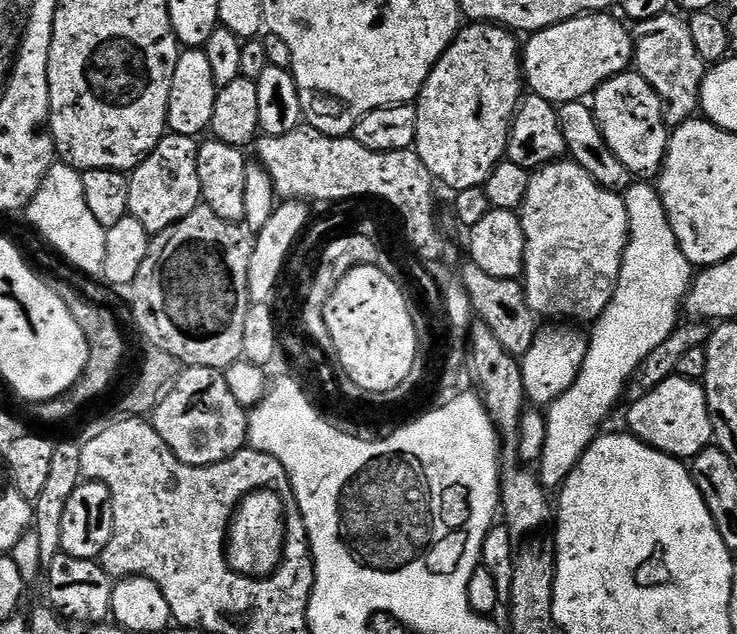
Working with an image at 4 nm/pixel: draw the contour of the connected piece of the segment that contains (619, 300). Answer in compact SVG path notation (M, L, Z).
M634 182L627 192L623 193L624 205L628 211L628 245L622 258L616 289L604 313L591 325L589 350L573 386L546 410L546 450L542 450L542 458L538 461L538 475L541 484L548 490L556 490L563 485L564 479L572 473L582 454L603 429L600 427L603 426L604 419L611 414L612 407L619 402L620 396L622 400L628 381L638 370L646 354L662 346L662 342L666 342L666 338L670 338L670 334L678 327L682 305L688 295L688 289L692 287L694 265L688 261L686 254L682 254L678 238L674 238L674 230L662 206L659 191L648 184L651 183Z

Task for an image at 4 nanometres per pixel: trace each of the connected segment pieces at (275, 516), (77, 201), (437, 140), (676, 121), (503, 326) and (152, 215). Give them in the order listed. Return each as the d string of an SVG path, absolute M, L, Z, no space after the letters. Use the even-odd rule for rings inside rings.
M260 489L247 495L230 518L225 556L228 566L244 578L263 579L272 575L283 560L285 542L285 499L272 489Z
M63 162L53 163L44 176L42 186L28 204L26 215L29 222L52 243L53 250L61 252L78 271L97 277L103 273L106 262L106 229L94 219L94 214L90 214L90 206L86 206L86 194L82 194L82 175L77 169Z
M472 22L467 26L461 27L452 45L444 51L442 58L438 58L434 70L430 70L430 74L422 86L420 95L414 101L416 113L418 114L418 134L416 135L414 151L422 158L426 170L430 170L432 177L439 181L439 183L441 180L446 187L452 188L451 190L461 192L462 190L470 190L471 188L483 188L486 181L490 178L490 174L499 166L501 160L505 159L508 150L508 135L512 129L512 117L515 116L517 108L520 107L522 93L526 88L524 69L522 67L522 48L519 43L516 45L515 39L517 40L517 37L509 29L499 24L478 24Z
M661 14L641 20L634 28L634 71L658 94L664 104L664 121L669 129L685 124L697 115L700 107L700 87L704 81L706 65L702 54L690 38L690 26L683 15Z
M474 263L465 264L458 280L464 285L466 294L472 303L472 311L478 317L479 323L490 326L490 330L494 330L494 338L498 338L498 342L502 342L502 346L511 356L524 357L530 350L530 346L533 345L538 317L532 311L530 302L526 298L523 283L520 280L494 278Z
M166 134L146 159L133 168L128 176L130 202L128 215L138 218L149 234L155 234L182 222L190 210L197 208L200 199L198 182L198 150L200 144L195 136Z

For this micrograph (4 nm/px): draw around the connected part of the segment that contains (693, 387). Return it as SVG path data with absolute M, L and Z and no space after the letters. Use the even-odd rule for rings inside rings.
M673 374L666 382L650 390L646 398L631 401L630 407L627 431L643 444L667 456L688 462L713 443L712 423L703 383Z

